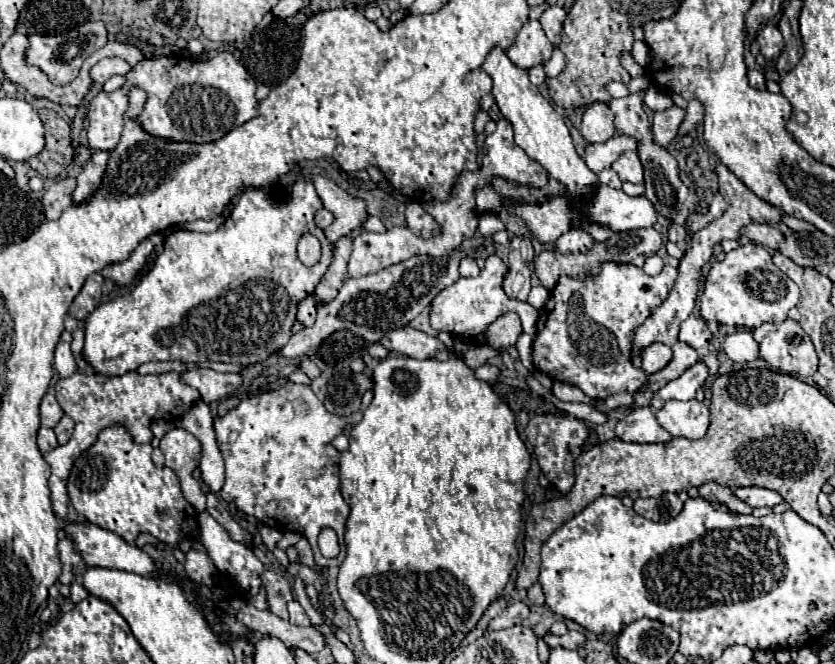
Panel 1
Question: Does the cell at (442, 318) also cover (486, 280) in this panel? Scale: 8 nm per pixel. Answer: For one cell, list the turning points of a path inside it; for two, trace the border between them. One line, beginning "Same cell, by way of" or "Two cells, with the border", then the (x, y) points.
Same cell, by way of (468, 295)

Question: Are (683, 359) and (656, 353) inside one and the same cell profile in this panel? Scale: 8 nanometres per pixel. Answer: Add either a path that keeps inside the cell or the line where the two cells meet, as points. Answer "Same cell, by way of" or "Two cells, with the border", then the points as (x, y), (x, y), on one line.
Two cells, with the border (647, 375), (655, 374), (656, 372), (662, 370), (664, 366), (668, 365), (668, 362), (672, 360), (673, 356), (671, 347)

